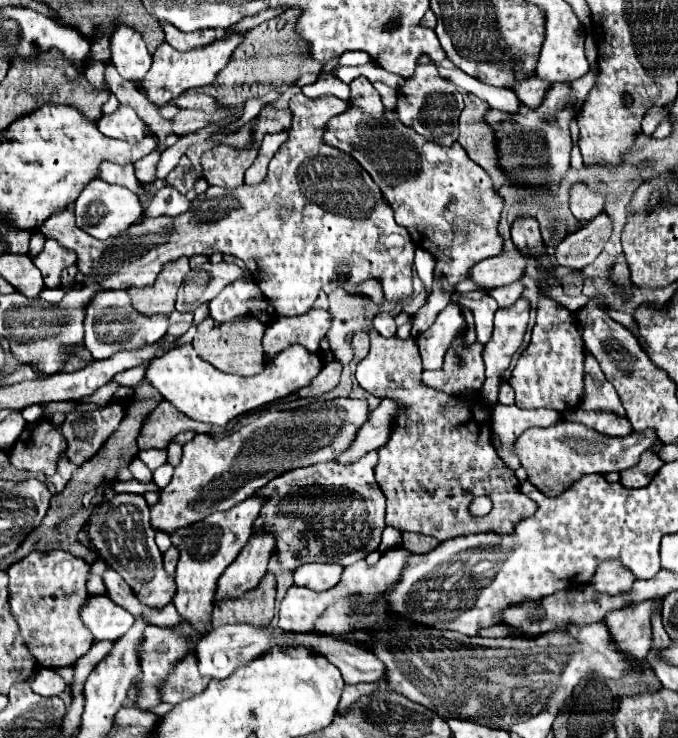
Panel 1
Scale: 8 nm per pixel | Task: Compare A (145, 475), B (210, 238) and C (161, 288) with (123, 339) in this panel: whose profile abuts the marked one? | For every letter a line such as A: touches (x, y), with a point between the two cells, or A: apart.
A: apart
B: touches (112, 289)
C: touches (142, 313)

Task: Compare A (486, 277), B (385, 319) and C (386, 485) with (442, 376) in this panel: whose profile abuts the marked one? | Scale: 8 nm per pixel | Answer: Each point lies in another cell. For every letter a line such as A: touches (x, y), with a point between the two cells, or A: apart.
A: apart
B: apart
C: touches (438, 389)

